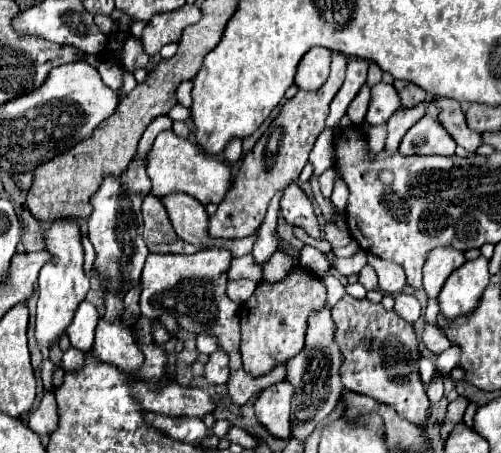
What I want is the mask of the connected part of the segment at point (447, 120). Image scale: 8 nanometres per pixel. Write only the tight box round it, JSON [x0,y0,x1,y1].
[425,98,481,154]

